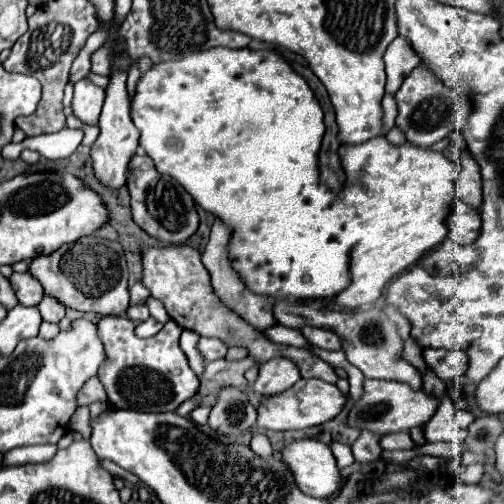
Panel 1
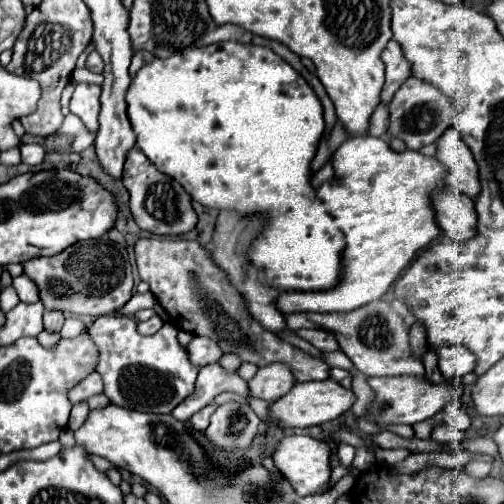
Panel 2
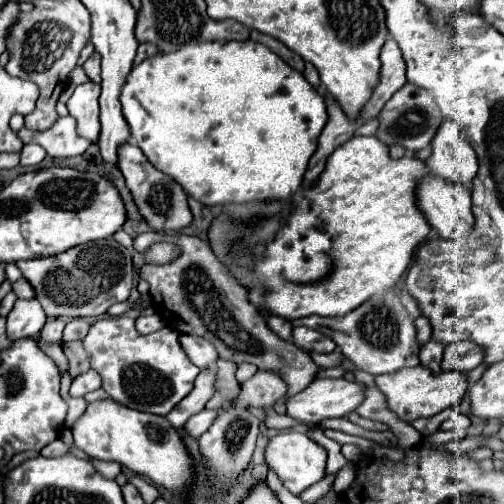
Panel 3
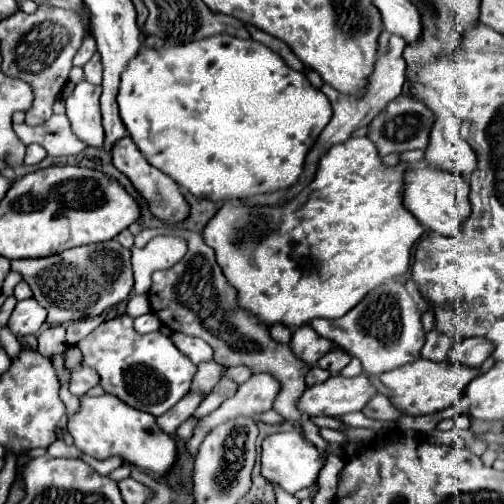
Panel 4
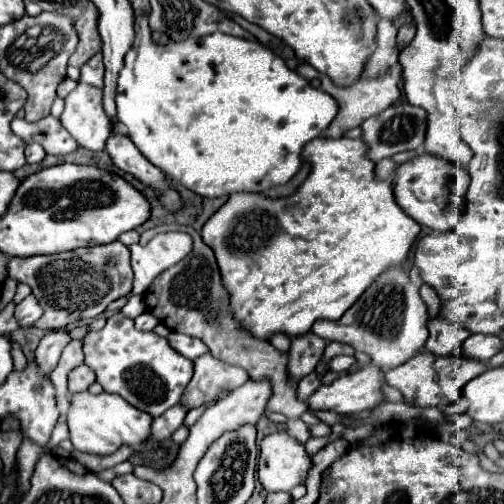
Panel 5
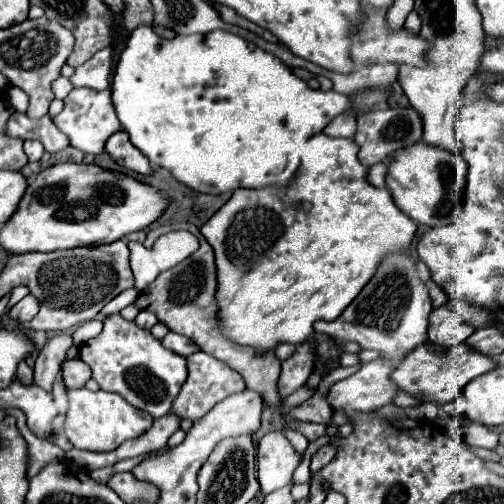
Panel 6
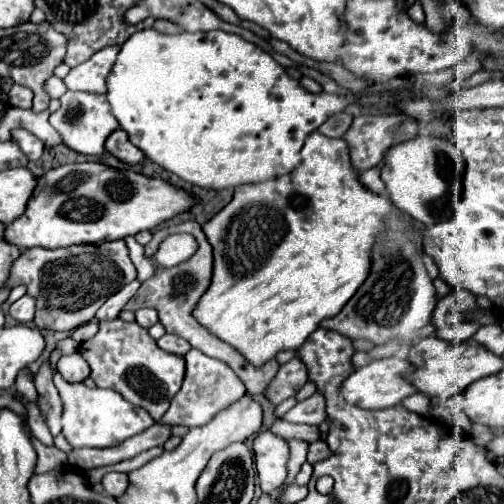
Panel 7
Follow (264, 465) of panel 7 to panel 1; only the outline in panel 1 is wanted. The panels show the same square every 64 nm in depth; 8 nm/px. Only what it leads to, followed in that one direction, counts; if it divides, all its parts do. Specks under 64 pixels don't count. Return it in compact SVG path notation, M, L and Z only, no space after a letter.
M304 438L286 446L282 456L294 470L296 484L308 496L328 500L342 490L342 474L326 444Z

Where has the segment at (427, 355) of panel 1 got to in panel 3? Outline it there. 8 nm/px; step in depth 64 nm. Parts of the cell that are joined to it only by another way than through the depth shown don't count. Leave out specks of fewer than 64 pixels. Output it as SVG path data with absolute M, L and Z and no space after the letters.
M456 342L448 344L444 350L442 370L460 370L470 372L478 364L482 364L482 350L472 342Z

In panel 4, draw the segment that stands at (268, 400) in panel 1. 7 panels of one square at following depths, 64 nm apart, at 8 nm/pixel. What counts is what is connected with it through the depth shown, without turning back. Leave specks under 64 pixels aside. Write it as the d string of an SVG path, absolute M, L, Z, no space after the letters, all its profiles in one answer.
M366 374L344 378L330 376L326 382L306 388L300 396L296 408L306 416L344 416L348 412L358 412L376 394L374 386L368 382Z

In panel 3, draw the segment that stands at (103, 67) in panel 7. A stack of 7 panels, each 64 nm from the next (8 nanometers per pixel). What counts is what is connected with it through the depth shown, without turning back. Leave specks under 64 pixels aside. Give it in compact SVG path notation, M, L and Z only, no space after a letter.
M92 54L86 62L84 62L84 70L90 76L92 82L100 82L100 56Z

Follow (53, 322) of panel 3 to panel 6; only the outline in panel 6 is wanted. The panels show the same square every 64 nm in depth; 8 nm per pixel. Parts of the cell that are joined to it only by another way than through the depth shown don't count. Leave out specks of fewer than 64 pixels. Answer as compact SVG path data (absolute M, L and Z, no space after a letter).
M66 332L56 334L50 340L46 340L42 350L38 352L36 366L34 366L34 382L40 388L44 386L48 392L52 390L52 382L56 374L60 372L60 360L66 356L66 350L70 346L72 346L72 336Z

